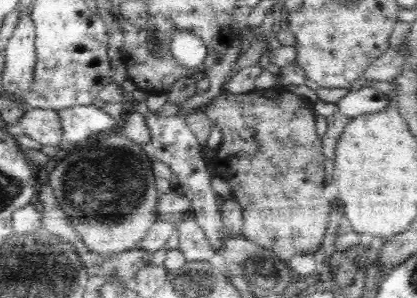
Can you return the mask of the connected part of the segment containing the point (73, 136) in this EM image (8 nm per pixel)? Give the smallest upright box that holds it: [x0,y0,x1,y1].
[57,106,117,142]

